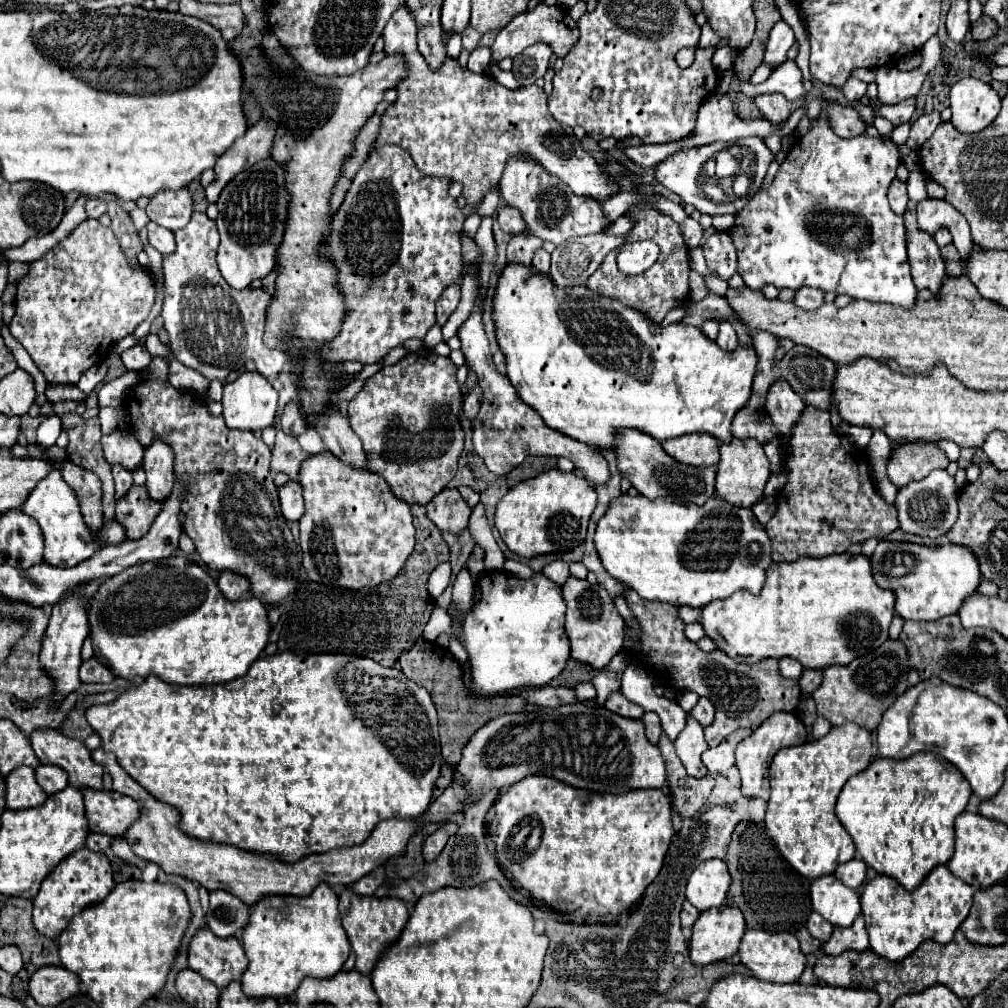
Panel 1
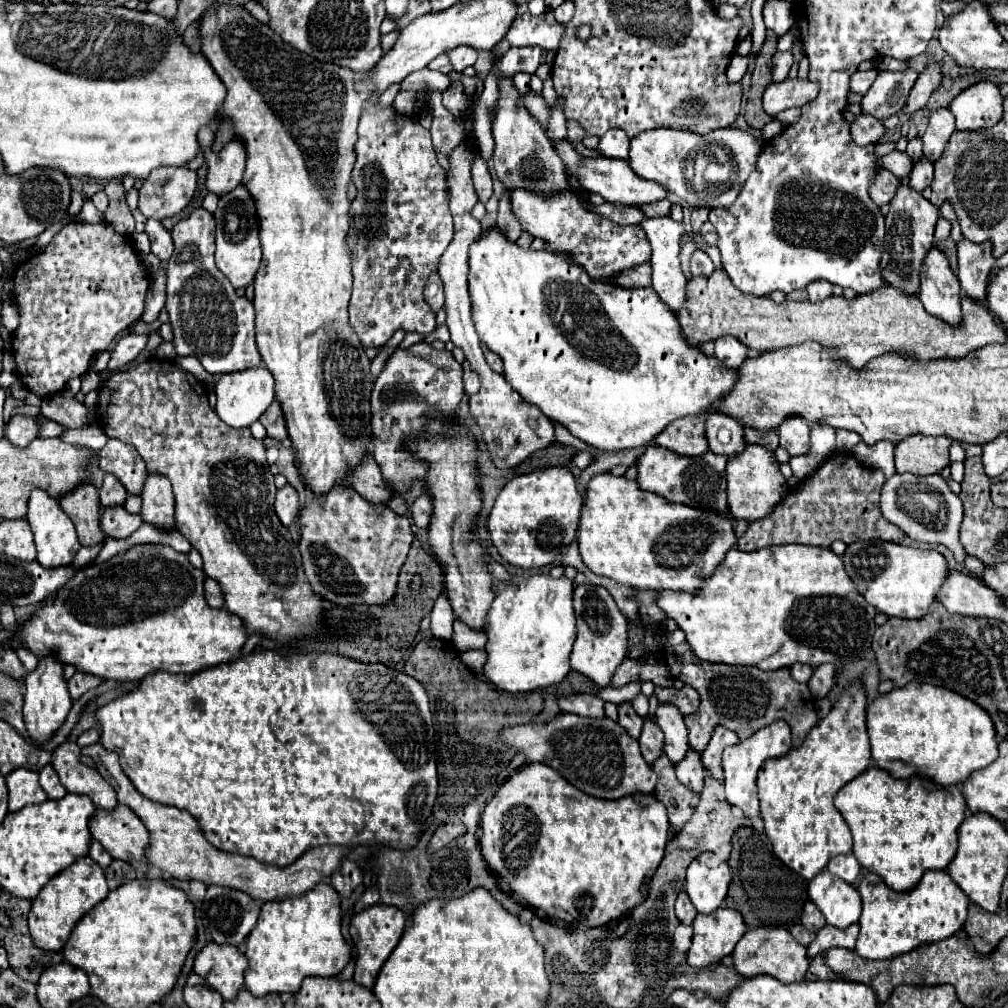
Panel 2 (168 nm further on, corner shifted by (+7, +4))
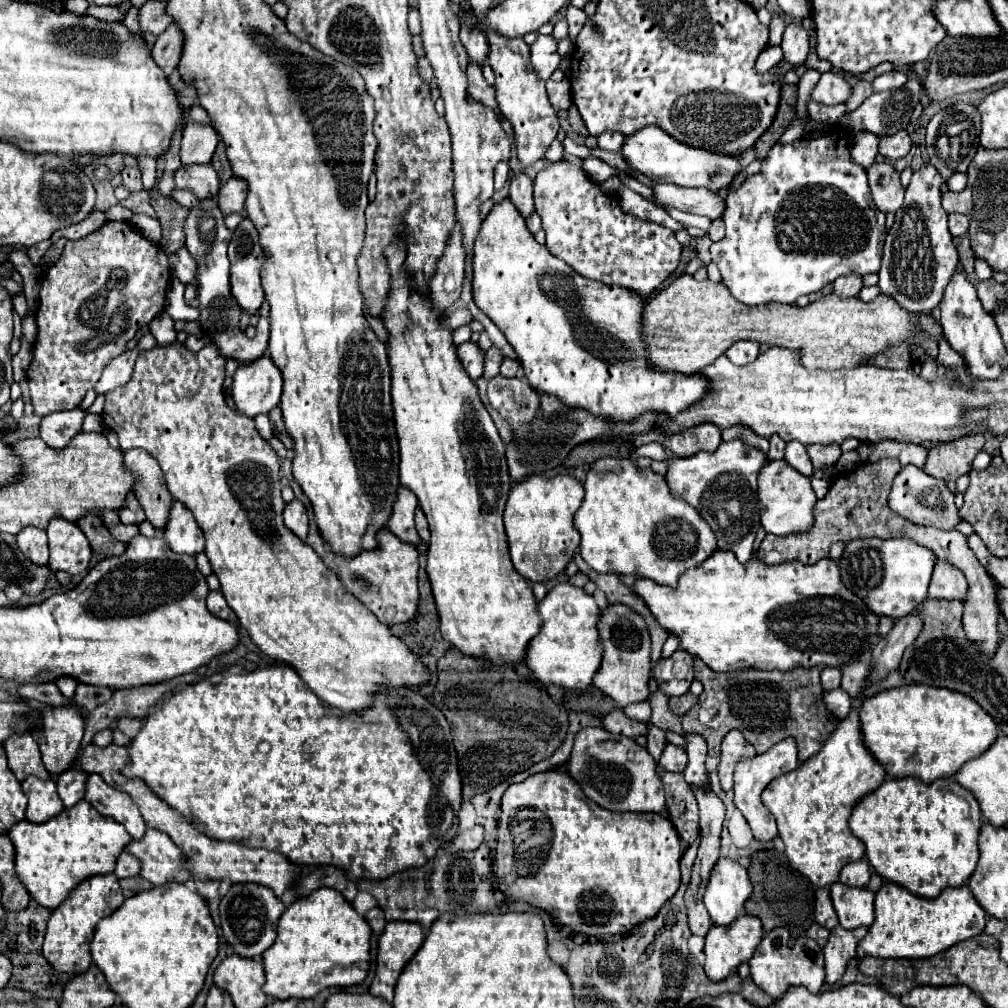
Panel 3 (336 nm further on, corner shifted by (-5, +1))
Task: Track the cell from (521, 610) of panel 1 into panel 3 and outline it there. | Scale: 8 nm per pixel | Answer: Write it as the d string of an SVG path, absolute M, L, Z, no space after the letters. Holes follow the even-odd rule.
M560 582L544 600L538 602L538 616L542 618L540 632L530 640L524 656L524 664L532 678L542 686L560 686L566 690L584 690L594 672L600 666L600 644L596 632L598 606L584 588L576 588L570 582Z

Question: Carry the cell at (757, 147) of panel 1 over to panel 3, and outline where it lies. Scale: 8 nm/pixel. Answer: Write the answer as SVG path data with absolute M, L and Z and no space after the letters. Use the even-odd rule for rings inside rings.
M646 126L640 132L634 132L626 138L622 148L624 160L628 160L636 170L648 176L654 182L670 182L686 188L708 188L708 190L724 190L736 178L740 170L740 156L732 154L716 154L704 148L694 148L688 144L680 144L672 140L662 128Z

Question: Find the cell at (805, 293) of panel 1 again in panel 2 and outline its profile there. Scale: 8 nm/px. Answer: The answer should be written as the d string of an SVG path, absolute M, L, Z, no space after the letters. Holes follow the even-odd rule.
M814 281L812 285L808 285L806 289L808 289L808 299L810 301L824 301L826 297L830 297L832 295L832 283L828 283L828 281Z

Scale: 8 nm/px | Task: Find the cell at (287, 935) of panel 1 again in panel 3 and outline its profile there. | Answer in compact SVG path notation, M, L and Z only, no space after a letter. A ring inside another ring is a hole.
M318 888L304 898L296 898L278 920L276 942L262 954L266 970L264 994L284 998L314 998L318 992L330 986L352 986L360 984L370 970L370 926L354 906L334 888Z

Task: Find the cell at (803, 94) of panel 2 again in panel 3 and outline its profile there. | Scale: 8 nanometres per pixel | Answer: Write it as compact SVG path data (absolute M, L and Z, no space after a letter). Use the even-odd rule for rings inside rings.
M824 72L818 80L818 84L814 86L810 98L818 104L826 104L826 106L834 106L840 102L846 102L850 98L852 86L850 82L836 72Z

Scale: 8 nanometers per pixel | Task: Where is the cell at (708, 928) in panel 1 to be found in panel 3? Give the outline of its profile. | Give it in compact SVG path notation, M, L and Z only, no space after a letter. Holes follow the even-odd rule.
M740 914L730 926L712 926L706 934L706 946L704 946L704 954L706 954L706 964L704 970L712 980L722 980L728 974L736 972L736 968L742 962L748 962L754 954L754 948L760 944L764 932L762 932L762 924L760 920L756 920L756 916L748 916L748 914Z

